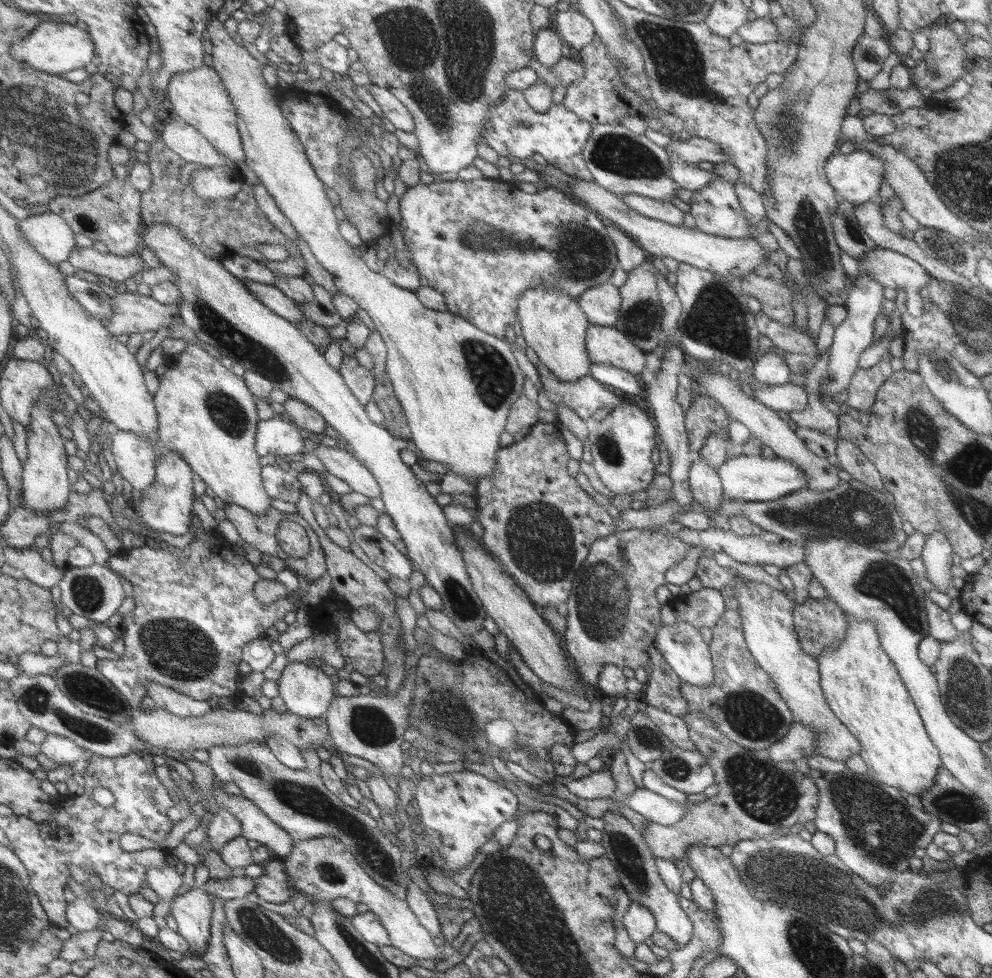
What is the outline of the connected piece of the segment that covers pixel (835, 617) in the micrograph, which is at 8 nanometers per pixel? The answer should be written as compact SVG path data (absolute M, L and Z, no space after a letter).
M807 596L792 607L792 625L800 649L815 659L822 650L835 648L844 639L848 620L831 599Z

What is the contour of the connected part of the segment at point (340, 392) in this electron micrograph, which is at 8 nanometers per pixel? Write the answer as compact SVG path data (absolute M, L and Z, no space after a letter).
M160 222L159 224L147 225L142 237L145 247L153 251L161 260L163 266L174 270L180 277L175 283L181 289L182 298L179 301L180 315L195 332L199 342L215 346L221 355L230 357L241 367L241 371L256 370L271 379L274 388L285 392L289 398L305 402L307 406L317 410L325 418L326 423L341 435L346 442L345 450L351 452L363 466L365 466L378 480L384 501L385 512L391 516L397 532L401 534L403 542L407 545L407 556L414 562L416 570L420 570L432 586L442 596L444 605L441 610L450 618L451 622L459 628L463 635L470 637L477 628L482 626L487 616L481 599L472 587L469 578L468 567L461 554L460 547L456 543L453 525L447 521L447 516L435 496L427 492L427 486L413 474L413 470L401 460L401 450L407 446L407 441L396 438L385 425L373 424L365 412L365 404L357 399L353 391L345 383L344 375L340 370L335 370L323 356L323 351L309 339L307 335L296 325L265 306L258 298L255 298L245 283L236 275L231 274L221 260L211 259L202 250L199 250L192 242L189 242L180 233L180 230L172 224Z

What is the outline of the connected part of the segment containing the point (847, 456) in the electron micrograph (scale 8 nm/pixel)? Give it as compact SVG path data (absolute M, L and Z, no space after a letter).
M840 438L835 440L835 458L841 470L847 472L852 480L860 482L869 488L883 491L883 485L873 464L854 446Z

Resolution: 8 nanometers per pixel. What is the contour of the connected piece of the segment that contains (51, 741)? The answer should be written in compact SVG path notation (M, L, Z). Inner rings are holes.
M48 734L43 744L39 745L42 753L58 766L72 765L77 760L88 760L92 756L89 750L79 746L73 739Z

